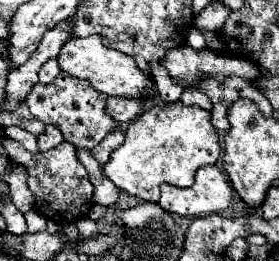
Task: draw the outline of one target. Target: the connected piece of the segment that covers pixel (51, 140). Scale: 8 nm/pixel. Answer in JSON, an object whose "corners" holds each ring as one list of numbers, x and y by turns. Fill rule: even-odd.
{"corners":[[46,125,46,131,38,137,38,149,40,149,40,151,48,151,48,149,60,145,62,141,64,141,64,135,62,135,60,127]]}

